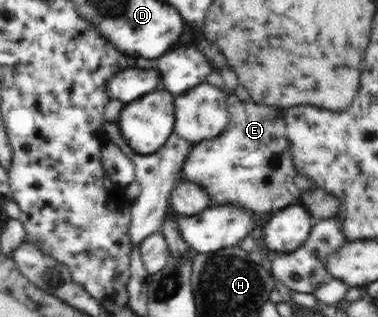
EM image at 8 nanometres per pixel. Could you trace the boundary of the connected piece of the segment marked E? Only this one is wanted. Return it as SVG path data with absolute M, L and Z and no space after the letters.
M234 93L228 96L227 110L229 122L226 129L216 137L192 145L180 179L200 184L208 192L212 205L236 204L257 215L296 203L302 190L294 183L297 173L288 148L284 110L276 106L260 105L252 100L240 101Z

